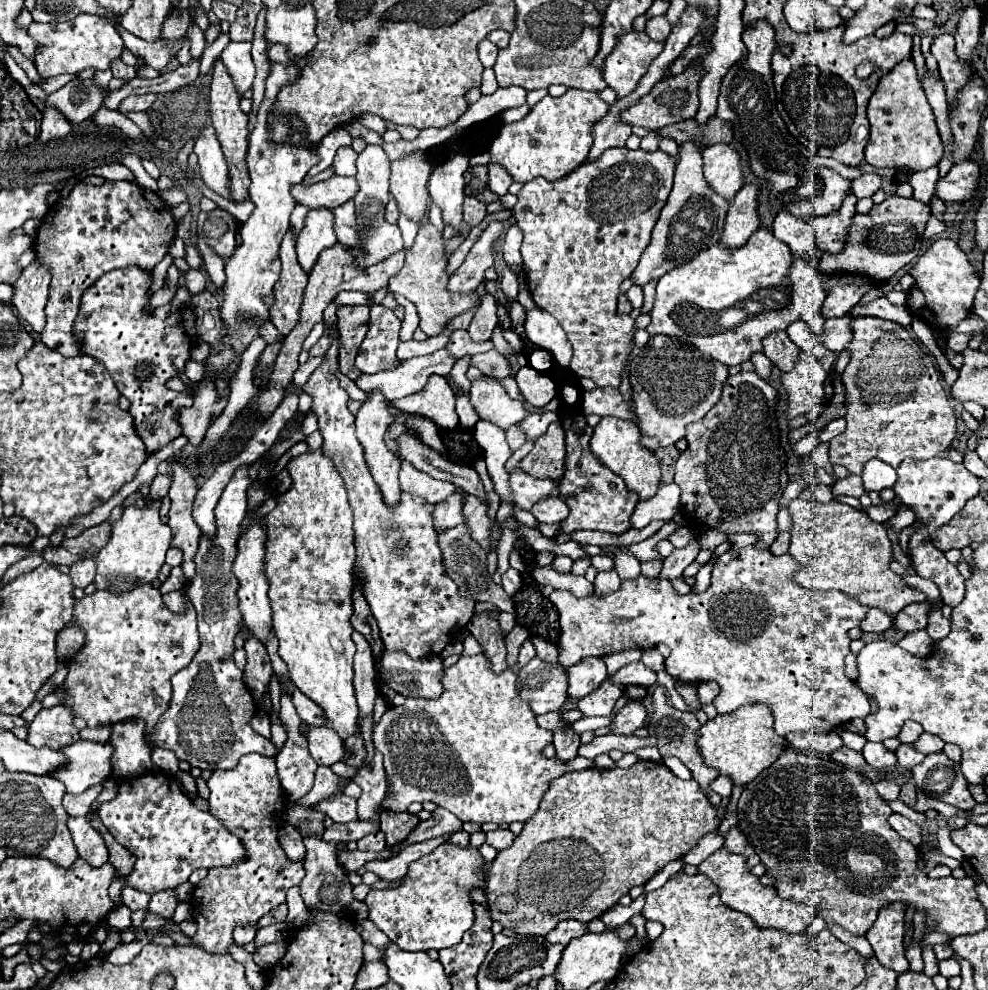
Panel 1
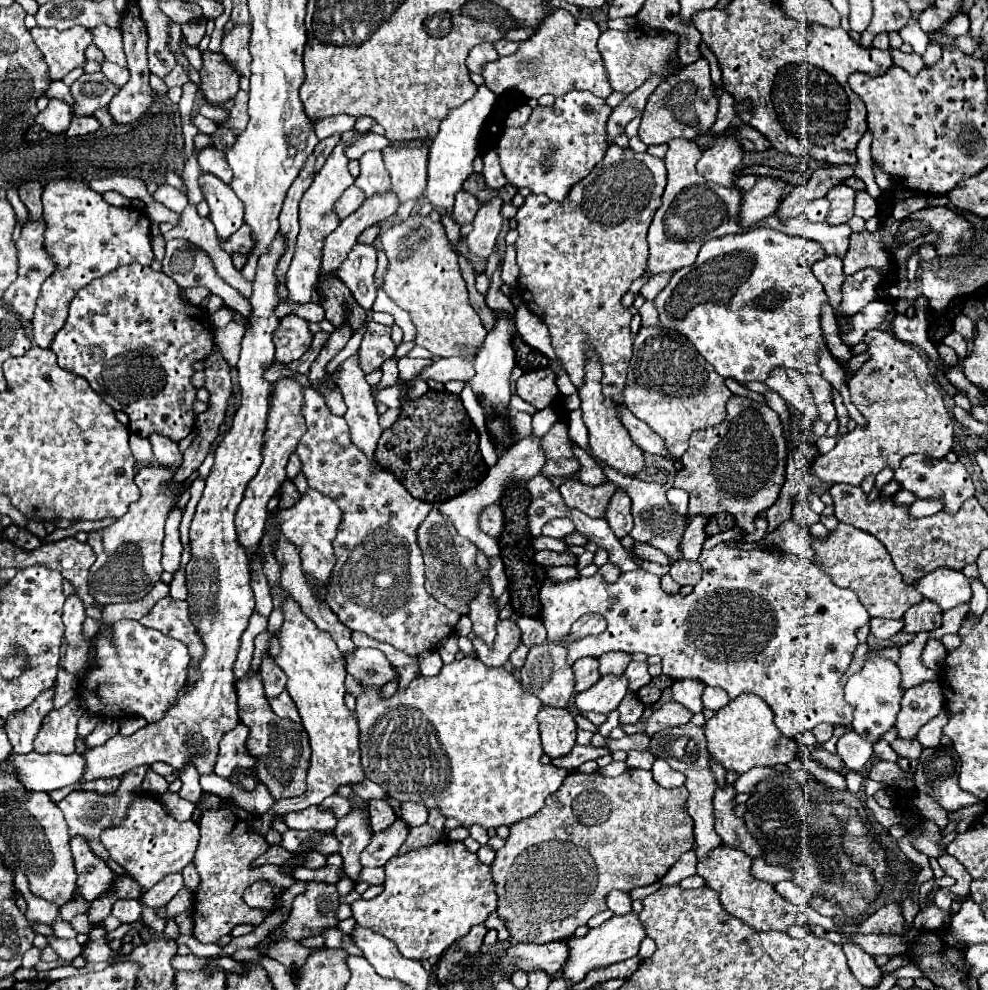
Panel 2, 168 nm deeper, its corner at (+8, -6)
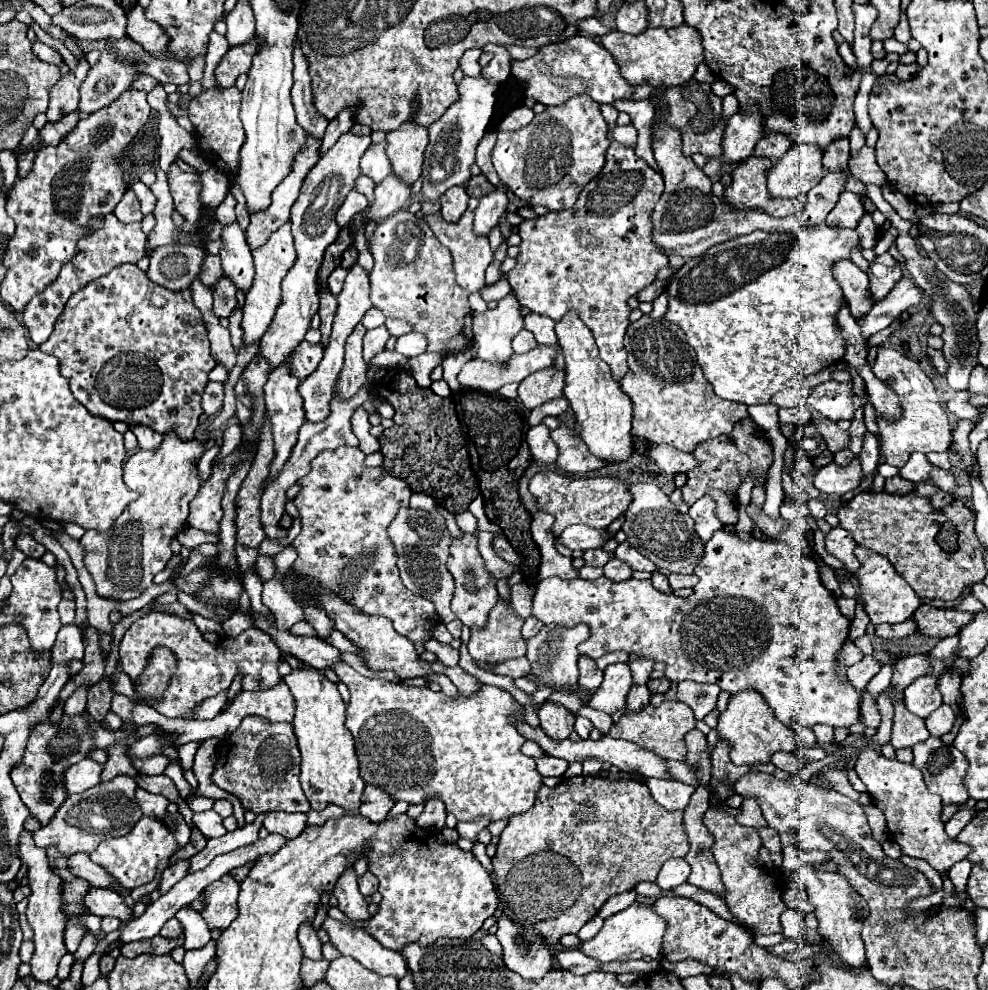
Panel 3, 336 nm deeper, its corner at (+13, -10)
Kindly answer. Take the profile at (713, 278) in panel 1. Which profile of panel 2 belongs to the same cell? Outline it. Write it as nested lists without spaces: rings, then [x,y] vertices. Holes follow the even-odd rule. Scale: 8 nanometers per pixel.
[[[765,226],[735,236],[713,238],[701,246],[695,266],[685,266],[673,272],[669,284],[655,298],[659,324],[681,332],[717,374],[723,378],[735,378],[741,384],[747,380],[765,382],[775,366],[805,370],[807,364],[817,364],[817,348],[825,346],[819,316],[827,294],[821,288],[821,282],[813,276],[813,264],[821,258],[825,258],[821,244]]]

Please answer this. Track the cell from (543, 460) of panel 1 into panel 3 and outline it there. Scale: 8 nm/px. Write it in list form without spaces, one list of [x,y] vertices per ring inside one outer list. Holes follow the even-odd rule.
[[[560,426],[560,428],[552,430],[552,438],[554,438],[554,442],[558,444],[558,450],[560,450],[556,466],[566,474],[584,476],[586,472],[600,470],[608,464],[608,462],[596,458],[588,450],[588,446],[584,444],[580,432],[576,432],[568,426]]]

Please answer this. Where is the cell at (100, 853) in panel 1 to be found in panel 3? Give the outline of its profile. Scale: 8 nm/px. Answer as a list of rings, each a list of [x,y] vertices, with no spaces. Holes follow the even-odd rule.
[[[90,888],[90,892],[84,898],[84,904],[90,908],[92,914],[96,914],[100,918],[106,918],[106,916],[118,918],[118,920],[122,920],[122,924],[130,922],[134,916],[132,908],[126,906],[124,900],[116,892],[110,892],[104,888]]]

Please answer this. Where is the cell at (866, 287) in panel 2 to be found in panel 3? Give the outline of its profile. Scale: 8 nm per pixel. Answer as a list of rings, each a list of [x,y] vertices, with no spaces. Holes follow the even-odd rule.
[[[886,252],[878,256],[870,268],[868,268],[868,278],[870,278],[870,290],[876,300],[882,300],[888,296],[888,292],[896,286],[896,282],[902,278],[902,268],[900,264]]]

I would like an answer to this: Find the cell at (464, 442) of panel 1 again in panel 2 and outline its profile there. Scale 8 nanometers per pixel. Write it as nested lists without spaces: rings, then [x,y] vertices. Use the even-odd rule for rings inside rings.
[[[433,390],[415,402],[403,404],[397,422],[381,434],[375,460],[383,468],[391,468],[411,496],[431,504],[445,502],[477,486],[489,470],[479,452],[479,434],[465,412],[461,398]]]

